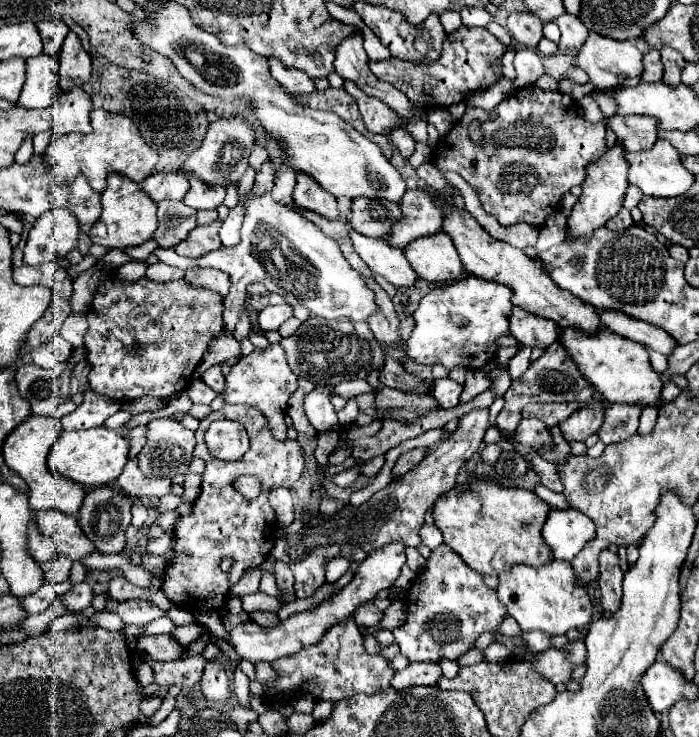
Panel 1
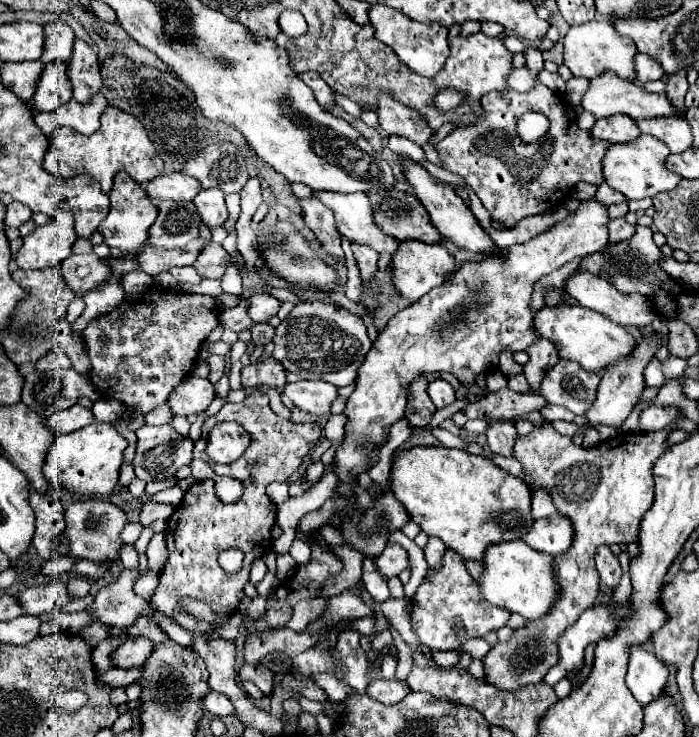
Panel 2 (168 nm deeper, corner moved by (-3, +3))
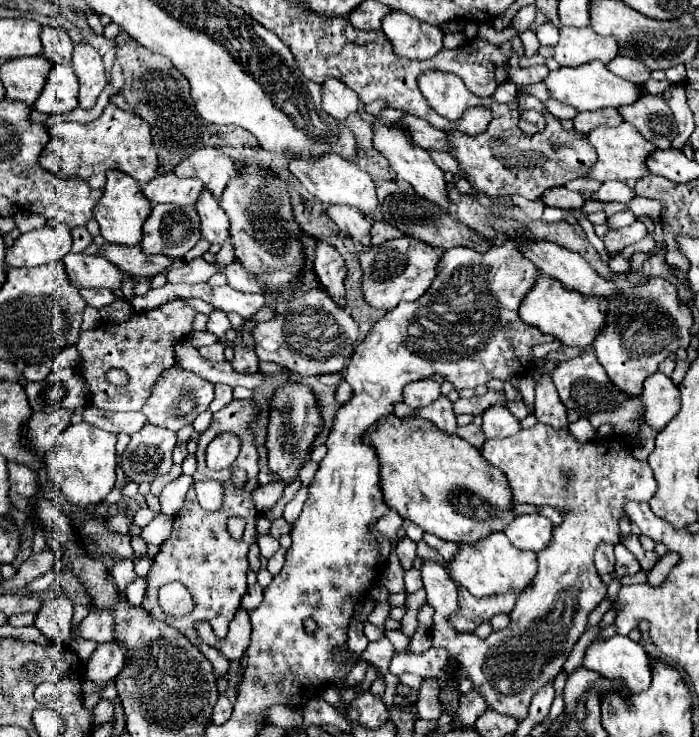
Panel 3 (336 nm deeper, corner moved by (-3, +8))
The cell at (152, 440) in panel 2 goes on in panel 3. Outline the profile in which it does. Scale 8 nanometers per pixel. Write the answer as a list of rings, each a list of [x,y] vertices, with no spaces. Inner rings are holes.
[[[144,424],[140,432],[132,434],[132,440],[120,458],[120,466],[130,480],[138,484],[152,482],[172,468],[174,444],[176,432]]]

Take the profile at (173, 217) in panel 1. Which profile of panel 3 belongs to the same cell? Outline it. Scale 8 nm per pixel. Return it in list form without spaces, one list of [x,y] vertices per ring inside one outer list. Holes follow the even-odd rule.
[[[156,204],[144,222],[142,248],[146,254],[182,258],[200,240],[200,220],[194,206]]]

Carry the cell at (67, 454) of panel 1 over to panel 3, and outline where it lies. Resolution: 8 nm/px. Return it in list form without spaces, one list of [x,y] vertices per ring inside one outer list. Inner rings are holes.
[[[88,422],[68,426],[56,446],[44,456],[48,480],[58,486],[66,500],[78,506],[92,506],[106,498],[116,484],[116,434],[100,430]]]

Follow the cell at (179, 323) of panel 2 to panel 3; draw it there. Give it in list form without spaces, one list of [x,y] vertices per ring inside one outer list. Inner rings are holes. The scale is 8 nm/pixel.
[[[172,300],[150,312],[136,312],[122,324],[104,322],[94,330],[82,332],[76,344],[80,352],[80,374],[88,382],[92,392],[92,404],[104,412],[138,412],[152,394],[152,384],[160,378],[160,372],[172,368],[176,362],[174,346],[180,344],[190,332],[196,310],[186,300]],[[120,368],[128,374],[126,386],[114,386],[108,382],[108,372]]]

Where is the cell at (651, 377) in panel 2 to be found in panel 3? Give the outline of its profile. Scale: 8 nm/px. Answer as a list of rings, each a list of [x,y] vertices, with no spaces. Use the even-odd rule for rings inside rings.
[[[654,372],[644,380],[644,392],[640,398],[646,408],[646,424],[658,430],[662,430],[680,410],[678,386],[662,372]]]

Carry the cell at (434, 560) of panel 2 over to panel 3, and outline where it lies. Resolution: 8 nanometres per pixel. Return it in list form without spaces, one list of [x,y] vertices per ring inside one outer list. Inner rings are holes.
[[[536,424],[534,428],[520,430],[508,438],[486,440],[482,446],[482,456],[496,468],[500,468],[514,492],[516,504],[534,504],[534,506],[554,506],[564,512],[564,522],[554,528],[554,538],[544,552],[538,554],[538,572],[532,584],[518,596],[514,610],[510,612],[508,628],[490,634],[486,640],[480,640],[476,634],[458,634],[450,628],[448,616],[458,610],[456,602],[456,584],[450,580],[442,562],[426,558],[420,572],[422,582],[428,594],[428,604],[436,610],[432,624],[432,646],[446,648],[450,658],[456,660],[458,668],[474,682],[474,686],[484,694],[488,706],[500,714],[514,716],[524,720],[528,714],[530,698],[546,682],[554,680],[568,660],[574,644],[586,630],[588,614],[606,598],[606,584],[600,580],[594,568],[594,550],[600,542],[620,542],[620,518],[626,516],[624,504],[630,500],[648,502],[656,492],[656,480],[652,468],[646,462],[638,462],[632,456],[632,444],[628,438],[610,436],[594,442],[578,442],[568,430],[556,430],[546,424]]]

